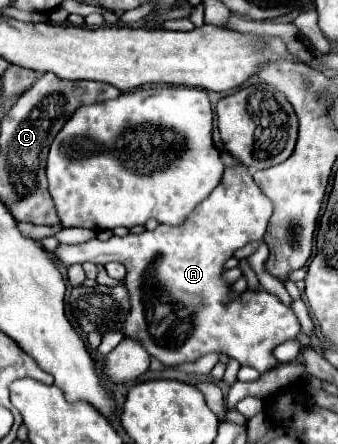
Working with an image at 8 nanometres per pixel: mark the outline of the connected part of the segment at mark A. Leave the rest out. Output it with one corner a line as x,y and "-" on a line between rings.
237,164
231,168
225,168
219,186
195,206
195,210
187,216
187,220
181,226
163,226
159,224
155,230
145,230
143,234
127,234
123,238
113,236
109,240
93,238
83,244
59,244
55,250
55,256
71,266
71,264
107,264
107,262
121,262
127,268
125,276
125,288
129,290
131,298
131,310
125,320
123,332
127,336
133,336
141,340
145,350
157,358
165,366
179,366
185,362
195,362
197,358
219,352
233,356
239,360
241,366
251,366
259,374
265,374
279,366
277,358
273,356
273,350
283,344
285,340
297,338
305,348
311,344
307,336
301,334
301,326
297,322
297,316
291,308
283,306
277,296
269,292
245,292
245,298
233,298
229,286
223,284
221,272
227,258
233,256
233,252
247,242
259,242
265,236
269,216
273,212
273,204
263,192
257,188
257,184
251,178
251,172
247,166

